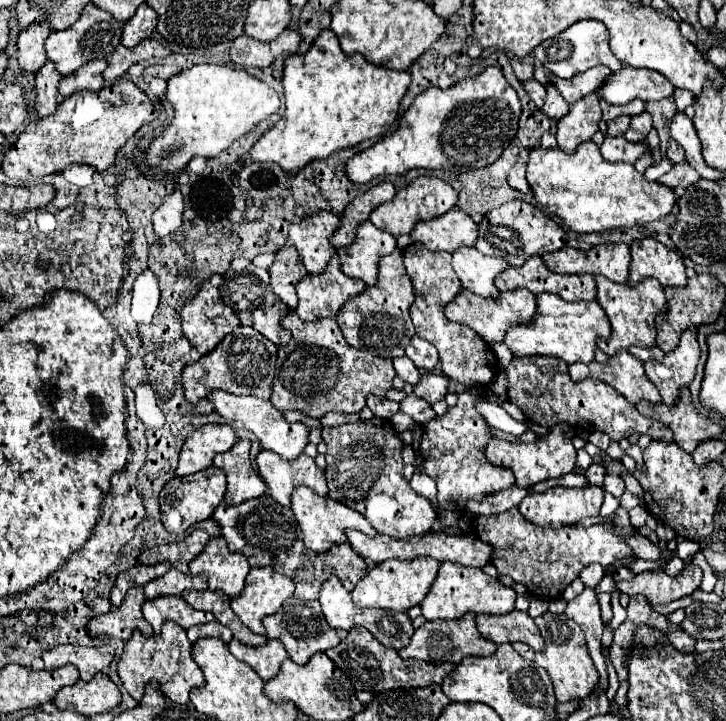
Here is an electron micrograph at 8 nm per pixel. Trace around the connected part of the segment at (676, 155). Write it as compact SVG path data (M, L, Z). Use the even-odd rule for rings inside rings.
M670 140L670 142L668 142L666 156L668 156L674 164L678 164L678 162L684 162L684 160L686 160L686 158L684 158L684 148L682 148L682 146L678 146L678 144L676 144L676 140Z

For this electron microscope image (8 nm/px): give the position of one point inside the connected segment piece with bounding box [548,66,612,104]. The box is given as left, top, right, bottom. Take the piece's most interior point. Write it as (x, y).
(573, 89)

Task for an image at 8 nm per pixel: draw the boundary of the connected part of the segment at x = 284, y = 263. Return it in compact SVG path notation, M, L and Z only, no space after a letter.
M284 246L274 254L274 264L270 266L270 286L276 296L288 306L296 308L296 284L308 274L302 258L294 246Z

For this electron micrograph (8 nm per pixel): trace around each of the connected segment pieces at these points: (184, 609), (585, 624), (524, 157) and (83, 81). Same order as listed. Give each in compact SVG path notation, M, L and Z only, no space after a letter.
M160 596L158 600L148 600L142 606L142 614L146 622L154 628L154 634L158 634L162 624L168 620L176 622L184 630L196 624L206 624L214 620L210 612L200 612L200 610L190 608L190 604L186 604L182 596Z
M584 588L582 594L578 594L572 602L568 602L566 616L570 620L574 620L576 624L580 624L580 628L584 630L588 650L590 650L590 658L594 660L598 674L600 674L598 688L606 688L608 686L608 674L606 674L604 656L600 652L600 638L602 638L604 624L602 624L602 618L600 618L600 604L598 604L596 590Z
M522 150L518 162L514 164L514 168L512 168L510 174L508 174L508 184L510 184L514 190L524 192L524 194L530 192L530 186L528 186L528 182L526 182L526 164L528 164L528 154L530 154L530 150Z
M104 58L90 60L90 64L84 64L82 68L78 68L78 72L72 72L70 76L62 78L62 84L58 88L60 94L66 98L78 90L100 90L104 82L102 72L106 70L106 66L108 62Z

